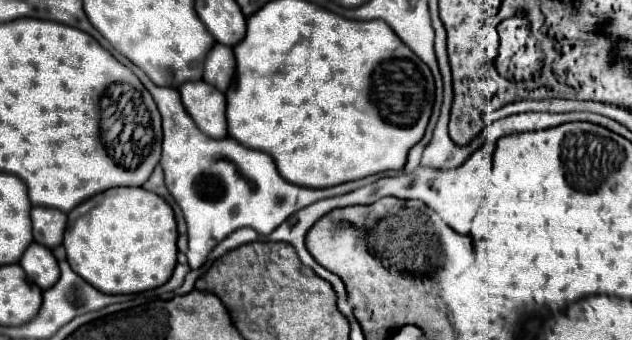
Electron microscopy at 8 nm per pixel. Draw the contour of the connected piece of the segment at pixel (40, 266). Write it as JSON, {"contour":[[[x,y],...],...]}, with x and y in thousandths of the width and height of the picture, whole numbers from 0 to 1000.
{"contour":[[[51,715],[38,738],[32,779],[41,797],[44,821],[51,832],[57,832],[63,850],[79,850],[95,815],[95,791],[92,791],[92,774],[89,774],[82,738],[60,715]]]}

